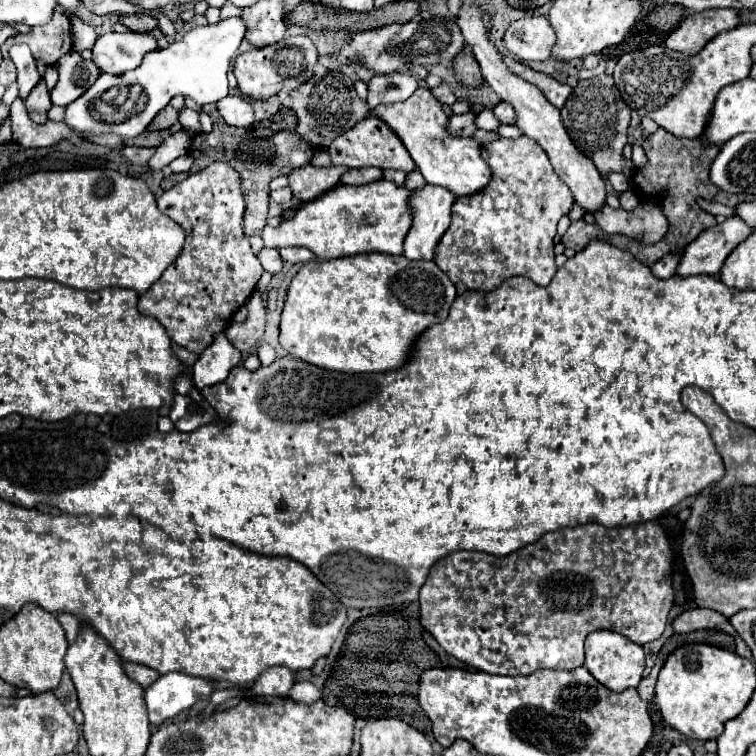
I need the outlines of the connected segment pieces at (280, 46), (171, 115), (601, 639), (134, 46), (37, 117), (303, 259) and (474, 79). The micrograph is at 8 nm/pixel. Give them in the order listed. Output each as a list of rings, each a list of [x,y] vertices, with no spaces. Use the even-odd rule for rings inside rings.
[[[295,35],[295,37],[287,37],[279,43],[273,43],[271,47],[241,53],[235,59],[233,73],[237,77],[237,87],[243,95],[263,101],[285,89],[291,91],[291,89],[303,85],[303,81],[311,79],[315,63],[317,63],[317,49],[315,49],[313,41],[309,37]]]
[[[167,105],[163,111],[159,111],[159,115],[149,123],[149,131],[159,131],[159,129],[169,129],[179,117],[179,111],[171,105]]]
[[[593,631],[585,639],[585,667],[589,673],[609,687],[611,691],[625,691],[627,687],[637,687],[645,669],[645,653],[643,647],[629,641],[627,637],[613,631]]]
[[[105,33],[95,41],[93,61],[105,73],[133,71],[141,59],[157,49],[157,39],[151,33]]]
[[[39,81],[33,91],[29,93],[27,101],[27,113],[35,123],[45,123],[47,121],[47,111],[51,109],[51,97],[49,97],[49,89],[45,85],[45,81]]]
[[[283,247],[279,249],[279,253],[281,253],[281,259],[289,263],[307,263],[315,259],[315,253],[305,247]]]
[[[469,45],[463,47],[463,51],[455,57],[453,61],[453,71],[455,71],[455,79],[459,83],[463,83],[465,87],[481,87],[483,85],[483,75],[481,75],[481,67],[475,61],[475,55],[471,53]]]

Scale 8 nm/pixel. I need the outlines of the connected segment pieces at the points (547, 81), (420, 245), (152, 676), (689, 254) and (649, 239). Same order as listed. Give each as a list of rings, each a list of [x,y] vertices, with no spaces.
[[[503,55],[503,63],[507,65],[509,71],[513,71],[513,73],[519,75],[521,79],[533,83],[535,87],[539,87],[539,91],[545,95],[545,99],[547,99],[551,105],[555,105],[557,109],[561,109],[561,107],[565,105],[565,101],[567,101],[567,97],[569,97],[569,93],[571,93],[571,87],[569,87],[569,85],[563,85],[563,83],[555,81],[555,79],[549,77],[549,75],[543,75],[543,73],[539,73],[539,71],[533,71],[533,69],[529,69],[527,65],[515,61],[515,59],[509,57],[509,55]]]
[[[425,185],[413,193],[411,209],[415,211],[415,219],[407,233],[403,251],[407,259],[431,261],[435,257],[435,247],[449,229],[453,201],[455,197],[443,187]]]
[[[125,663],[125,673],[127,673],[129,679],[133,679],[135,683],[139,683],[143,689],[149,687],[149,685],[159,677],[159,673],[153,671],[151,667],[135,665],[135,663]]]
[[[735,215],[703,231],[699,239],[691,241],[677,265],[675,275],[717,275],[725,257],[751,233],[753,229],[739,221]]]
[[[649,199],[639,203],[635,211],[611,209],[609,205],[605,205],[603,211],[595,215],[595,219],[605,233],[619,233],[643,243],[657,243],[665,237],[669,229],[669,221],[659,209],[659,203]]]

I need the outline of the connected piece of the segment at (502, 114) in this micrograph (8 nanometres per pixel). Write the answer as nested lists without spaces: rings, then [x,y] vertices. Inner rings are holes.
[[[499,103],[499,105],[495,105],[493,107],[493,113],[495,113],[495,117],[501,121],[501,123],[505,123],[505,125],[511,125],[511,123],[515,123],[515,113],[511,111],[511,105],[509,103]]]

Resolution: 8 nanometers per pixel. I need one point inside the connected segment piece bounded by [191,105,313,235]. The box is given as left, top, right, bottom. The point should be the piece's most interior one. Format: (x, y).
(258, 161)

